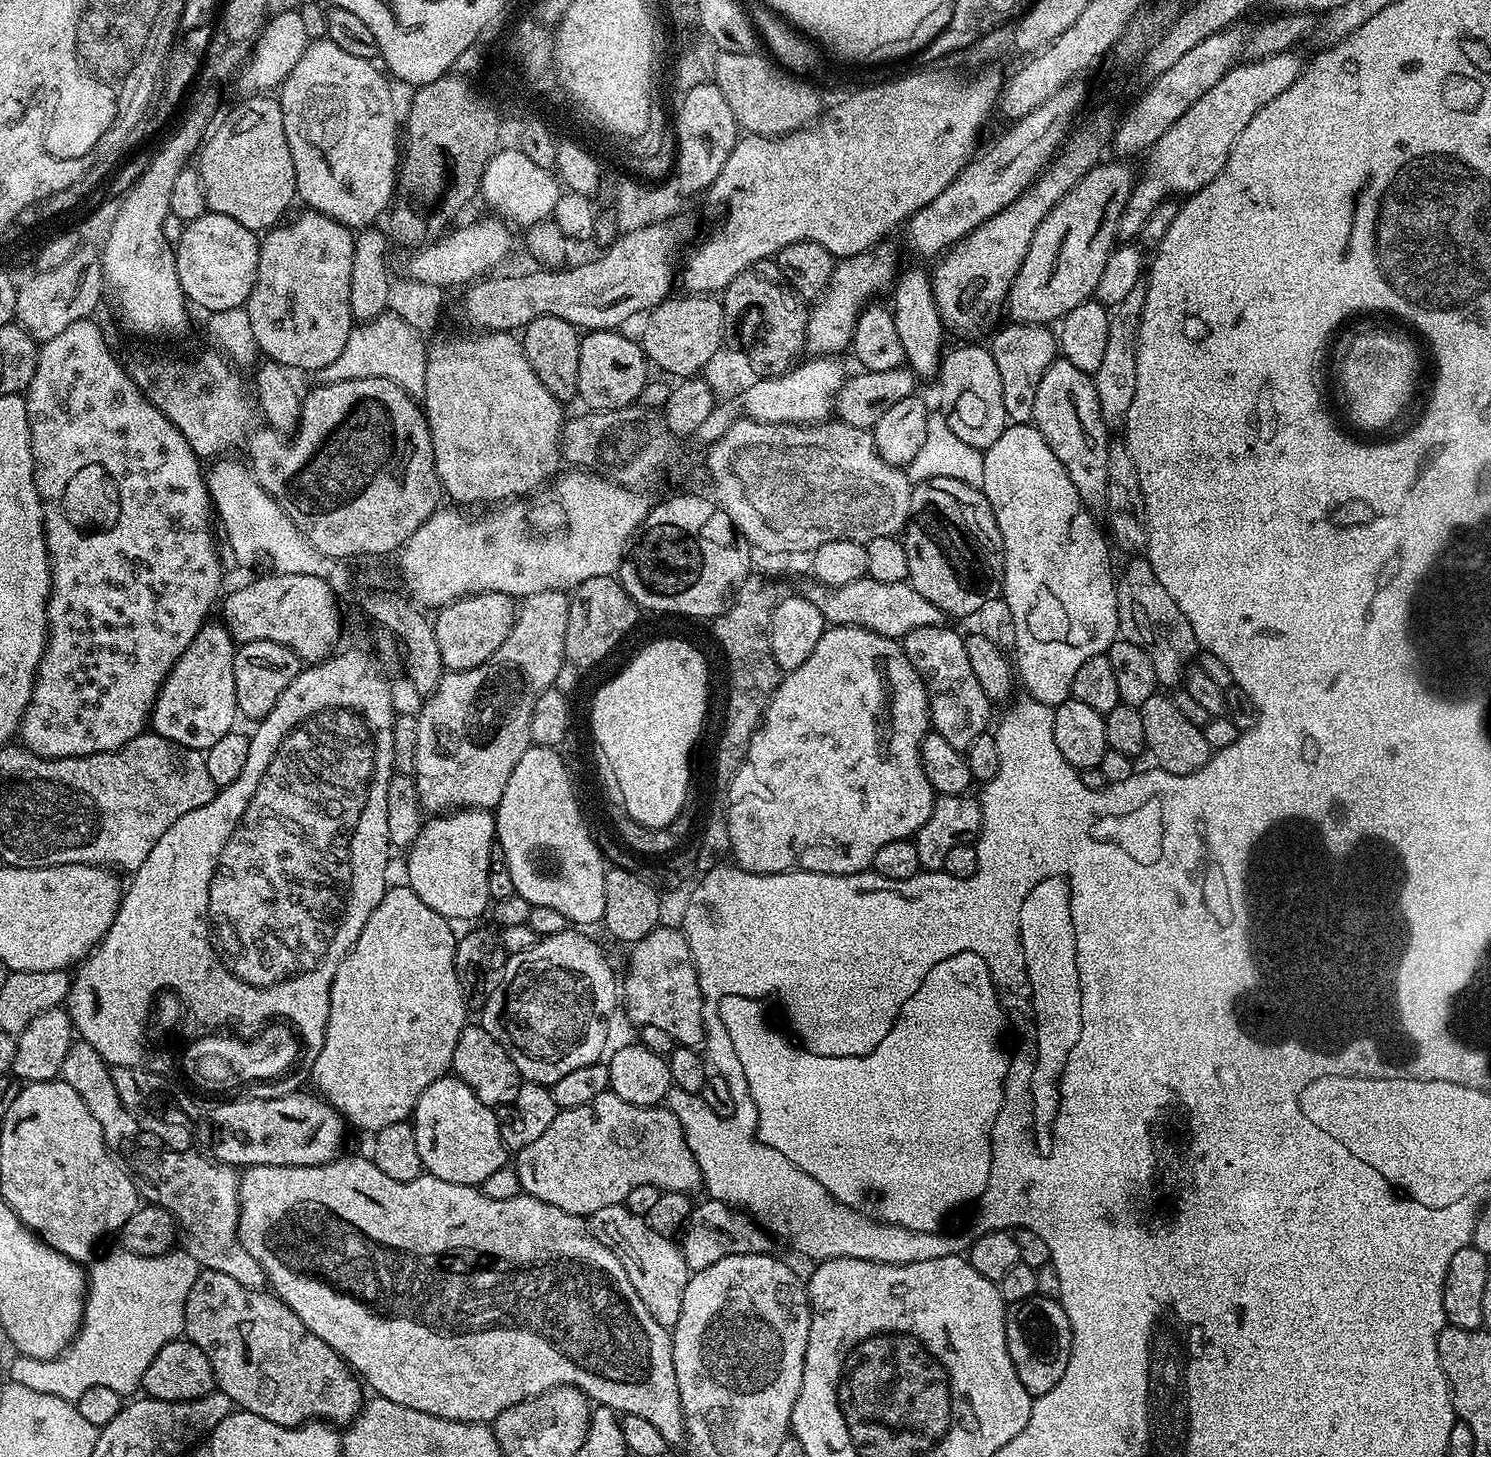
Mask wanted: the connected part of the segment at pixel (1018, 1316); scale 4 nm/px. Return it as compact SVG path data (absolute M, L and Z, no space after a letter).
M1037 1294L1026 1298L1026 1302L1009 1304L1004 1321L1006 1346L1010 1350L1014 1370L1018 1370L1018 1378L1022 1378L1022 1386L1026 1386L1026 1390L1034 1398L1054 1390L1054 1386L1058 1386L1058 1378L1066 1374L1072 1353L1070 1318L1066 1318L1066 1310L1059 1299Z

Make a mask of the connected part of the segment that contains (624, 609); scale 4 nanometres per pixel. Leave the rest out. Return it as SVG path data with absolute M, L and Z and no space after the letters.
M616 576L586 578L571 593L568 601L568 621L566 622L566 646L564 658L569 665L585 670L612 652L612 647L623 638L642 615L641 609L626 594Z

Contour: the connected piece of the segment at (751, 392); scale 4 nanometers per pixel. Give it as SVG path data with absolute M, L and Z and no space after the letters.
M815 356L780 376L759 377L740 397L745 410L743 413L762 424L812 426L827 421L833 413L837 391L846 379L846 371L839 360L833 356Z

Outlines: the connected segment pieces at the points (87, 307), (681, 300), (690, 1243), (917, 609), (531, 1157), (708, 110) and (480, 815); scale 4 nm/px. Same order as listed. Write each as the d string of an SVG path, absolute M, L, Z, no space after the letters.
M81 246L73 256L66 258L66 262L62 262L62 266L36 272L25 284L21 283L17 287L15 319L33 340L43 342L58 338L66 326L74 326L74 322L87 320L93 315L92 311L100 304L100 296L102 300L106 292L100 253L99 247Z
M708 294L678 296L662 301L647 313L642 347L655 367L657 364L662 371L669 372L664 374L675 378L692 378L703 373L714 352L725 343L724 306L719 299Z
M704 1198L701 1204L699 1201L693 1207L678 1243L680 1253L686 1258L686 1266L692 1272L697 1272L698 1270L706 1270L706 1266L727 1256L737 1256L738 1254L769 1255L773 1251L774 1240L761 1225L752 1219L747 1211L737 1210L732 1205L724 1204L720 1200Z
M867 575L861 580L846 582L846 586L824 588L815 594L814 601L829 625L849 624L855 628L865 628L874 634L889 636L891 640L900 640L915 628L944 624L946 620L944 612L926 598L922 598L922 594L918 594L912 584L878 582Z
M607 1090L598 1094L596 1098L586 1102L585 1105L574 1106L572 1109L561 1108L557 1111L554 1122L550 1122L550 1126L546 1126L546 1131L538 1137L534 1142L530 1142L530 1146L519 1149L515 1153L516 1161L514 1167L518 1174L518 1182L520 1183L521 1193L525 1196L533 1196L542 1202L550 1202L550 1206L558 1206L558 1210L566 1210L575 1216L590 1217L594 1214L594 1210L602 1210L602 1206L614 1206L615 1204L623 1204L630 1190L637 1189L638 1186L654 1186L660 1189L661 1192L687 1192L695 1193L703 1185L701 1178L701 1168L694 1158L693 1152L690 1150L686 1142L686 1134L683 1133L683 1128L678 1118L665 1106L638 1106L626 1102L622 1098L618 1098L611 1090Z
M705 82L683 93L684 101L676 112L676 140L674 139L674 172L684 194L703 193L718 178L730 150L738 139L738 125L730 110L730 102L715 82Z
M462 808L453 810L447 814L436 814L431 818L423 821L423 827L417 834L417 838L407 849L408 853L408 880L406 880L407 887L414 890L414 894L418 894L418 898L422 898L422 902L426 902L426 906L430 906L430 910L434 910L438 914L442 914L450 922L457 922L456 920L476 920L480 915L487 913L490 908L490 901L492 895L490 894L490 878L488 877L488 870L490 868L490 854L494 851L496 844L496 818L491 811L482 808Z

